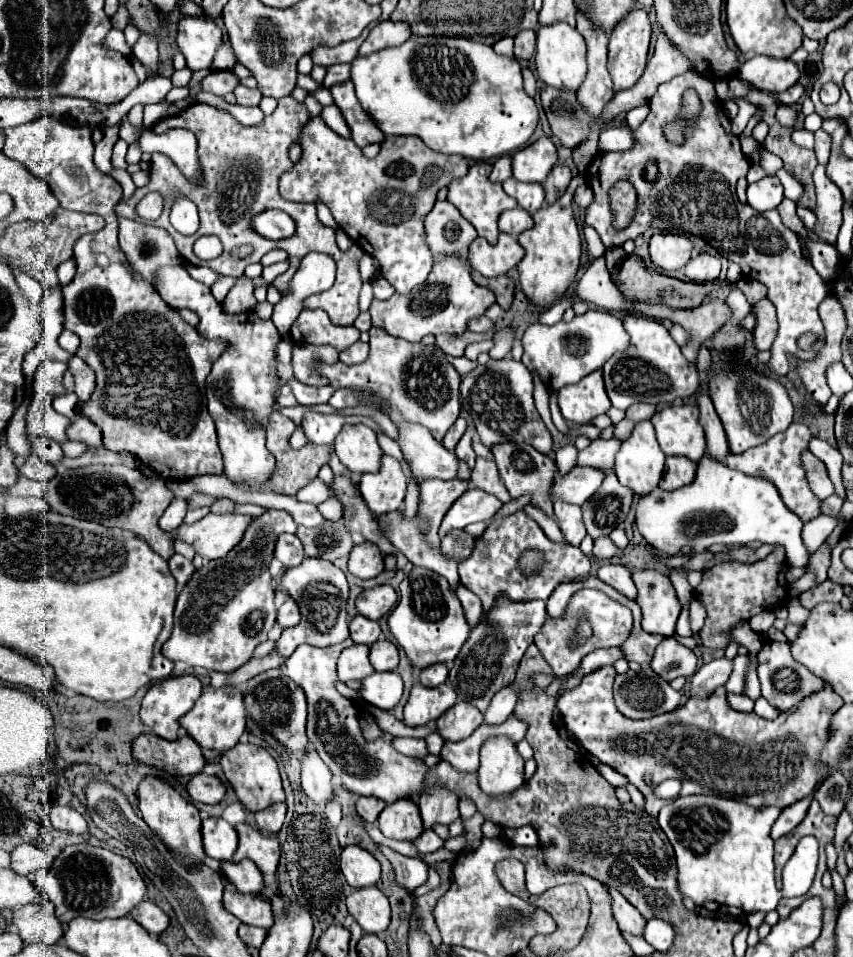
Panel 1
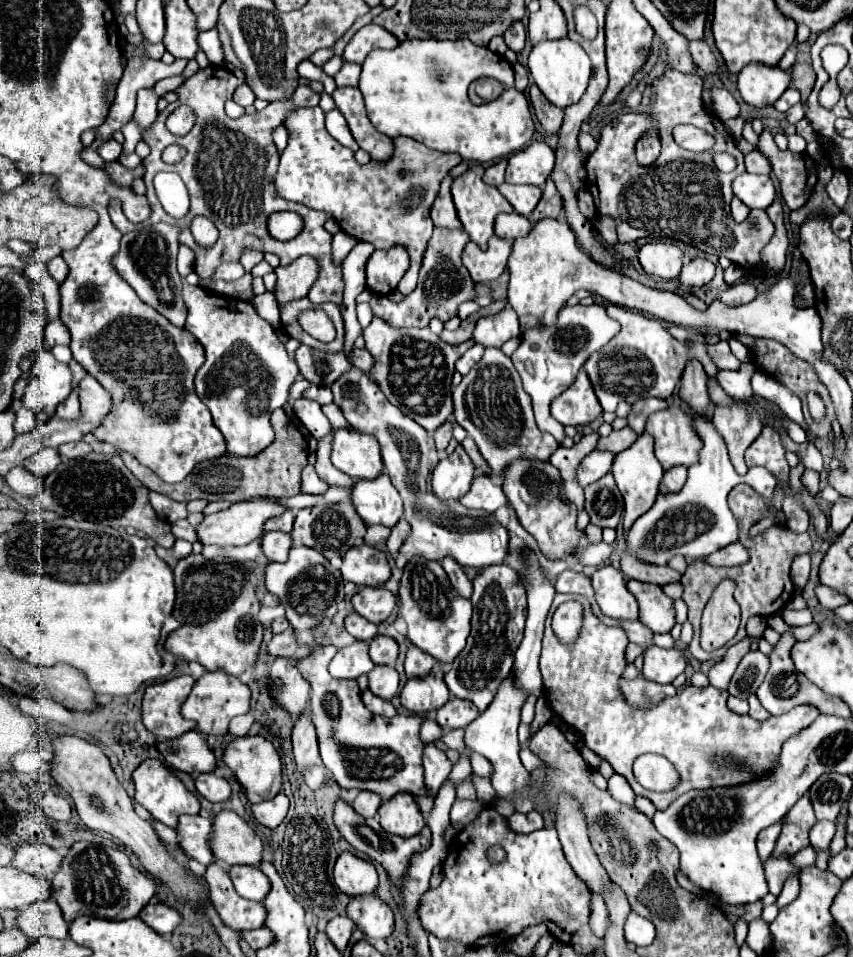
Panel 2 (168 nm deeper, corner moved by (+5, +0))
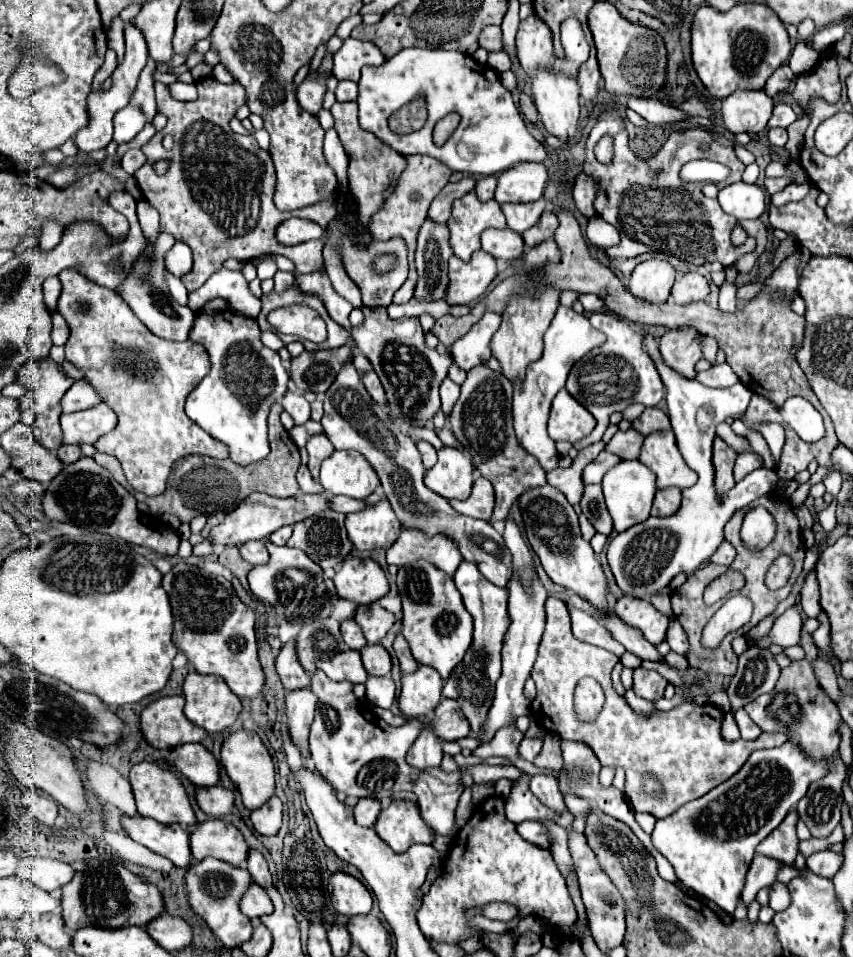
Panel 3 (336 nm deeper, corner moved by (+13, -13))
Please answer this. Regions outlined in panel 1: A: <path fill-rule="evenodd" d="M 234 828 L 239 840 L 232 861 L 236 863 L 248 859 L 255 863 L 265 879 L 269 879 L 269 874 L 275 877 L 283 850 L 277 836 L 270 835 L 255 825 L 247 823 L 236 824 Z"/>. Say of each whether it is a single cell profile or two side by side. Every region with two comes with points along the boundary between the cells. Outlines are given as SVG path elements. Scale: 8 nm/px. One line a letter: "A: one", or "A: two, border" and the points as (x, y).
A: one

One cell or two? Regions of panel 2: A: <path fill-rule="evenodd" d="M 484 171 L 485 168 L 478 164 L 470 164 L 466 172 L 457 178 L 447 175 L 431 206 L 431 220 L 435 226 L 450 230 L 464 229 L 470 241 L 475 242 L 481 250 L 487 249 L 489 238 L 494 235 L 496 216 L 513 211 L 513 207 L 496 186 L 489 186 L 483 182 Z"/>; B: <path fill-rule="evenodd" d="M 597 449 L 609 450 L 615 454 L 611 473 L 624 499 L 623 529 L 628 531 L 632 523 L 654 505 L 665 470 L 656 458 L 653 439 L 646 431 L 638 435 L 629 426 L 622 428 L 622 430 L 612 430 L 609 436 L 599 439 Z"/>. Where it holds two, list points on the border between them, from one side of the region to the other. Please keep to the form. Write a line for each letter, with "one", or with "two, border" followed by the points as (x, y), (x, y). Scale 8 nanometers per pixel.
A: two, border (455, 178), (450, 185), (450, 192), (457, 217), (463, 228)
B: two, border (639, 435), (627, 447), (615, 455)

